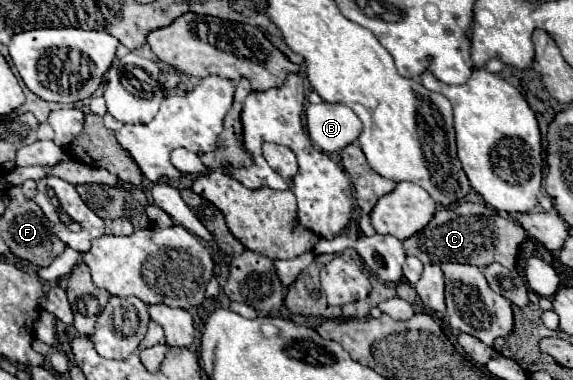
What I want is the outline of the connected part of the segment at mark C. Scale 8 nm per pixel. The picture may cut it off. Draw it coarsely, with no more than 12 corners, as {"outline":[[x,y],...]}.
{"outline":[[483,203],[439,209],[403,241],[433,263],[515,269],[527,239]]}

